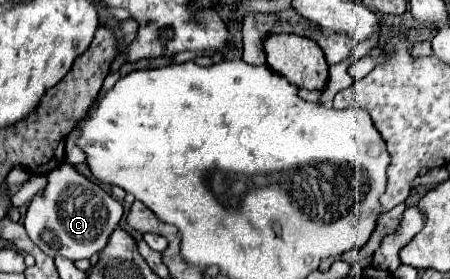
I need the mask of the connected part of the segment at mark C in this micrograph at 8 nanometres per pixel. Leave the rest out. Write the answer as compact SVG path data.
M64 162L48 174L48 186L44 192L32 198L24 218L24 228L32 242L48 256L80 260L92 258L106 246L108 236L122 218L122 212L122 204L112 194L82 176L72 164Z

